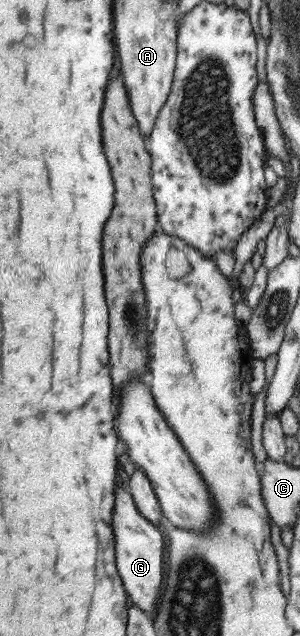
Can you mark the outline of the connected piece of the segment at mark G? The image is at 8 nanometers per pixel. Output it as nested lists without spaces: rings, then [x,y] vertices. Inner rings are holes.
[[[121,487],[113,490],[113,511],[111,514],[112,536],[114,539],[115,567],[123,584],[123,589],[130,598],[131,604],[143,610],[153,620],[154,603],[162,580],[162,556],[164,538],[156,529],[156,524],[150,524],[136,510],[130,493]]]

